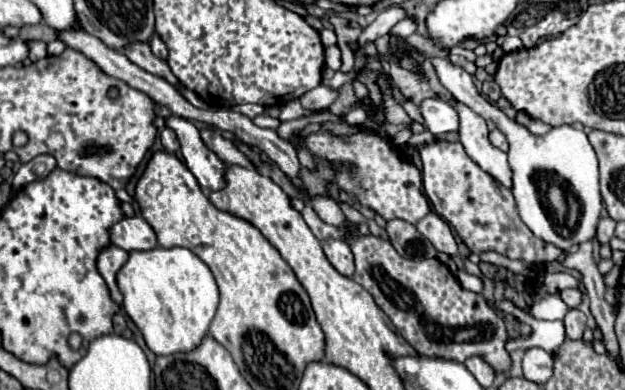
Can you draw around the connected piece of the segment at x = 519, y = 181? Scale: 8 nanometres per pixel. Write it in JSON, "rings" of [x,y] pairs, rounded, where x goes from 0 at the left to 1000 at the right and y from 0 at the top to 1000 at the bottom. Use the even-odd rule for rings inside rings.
{"rings":[[[693,149],[693,169],[702,190],[706,215],[741,267],[747,267],[760,292],[770,303],[782,303],[792,313],[792,323],[808,344],[814,364],[814,426],[821,436],[821,503],[827,518],[830,559],[837,574],[869,621],[878,621],[885,631],[894,631],[898,641],[910,641],[914,631],[926,631],[930,621],[949,615],[958,574],[958,549],[965,533],[962,497],[958,497],[958,426],[949,374],[939,359],[939,344],[933,333],[920,333],[917,323],[894,323],[869,349],[850,344],[840,323],[830,313],[811,303],[789,262],[776,256],[760,215],[757,200],[734,169],[725,169],[712,149]],[[882,472],[894,472],[901,482],[904,513],[907,513],[907,549],[904,549],[904,605],[891,590],[891,569],[885,564],[875,523],[875,482]]]}

